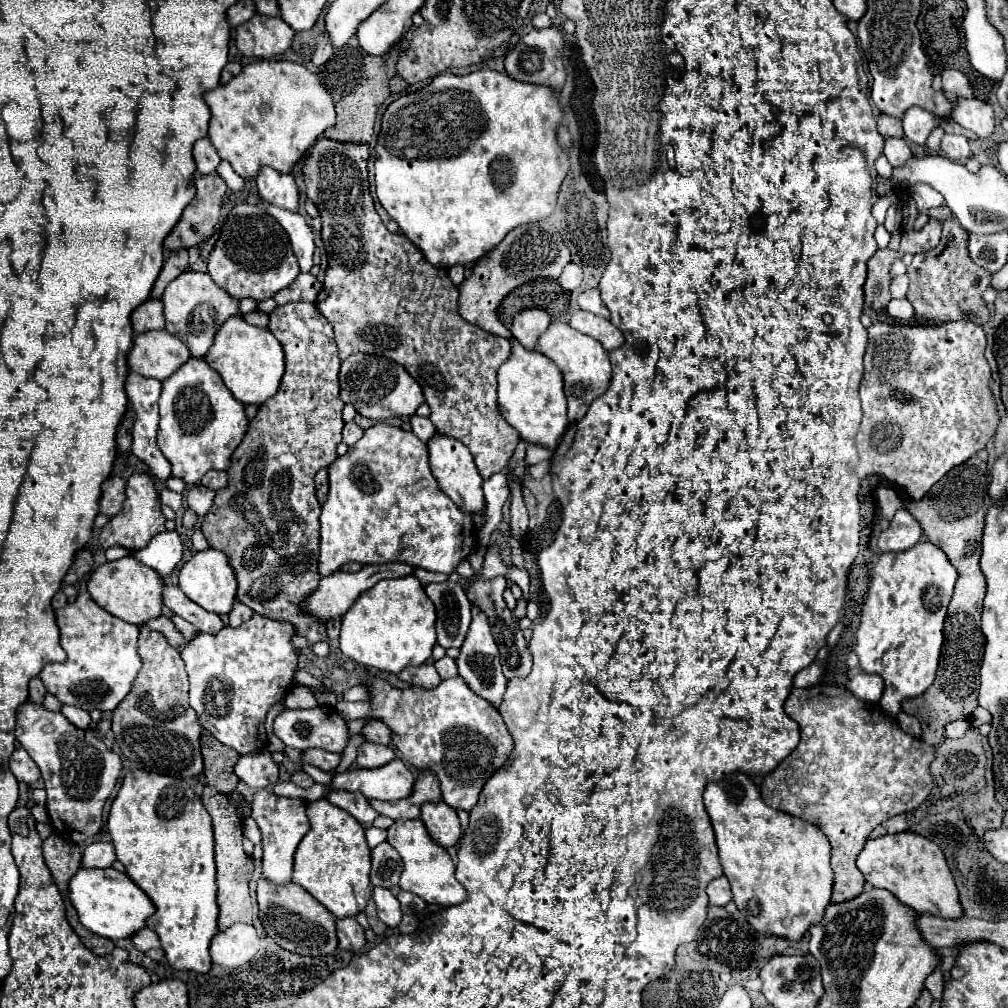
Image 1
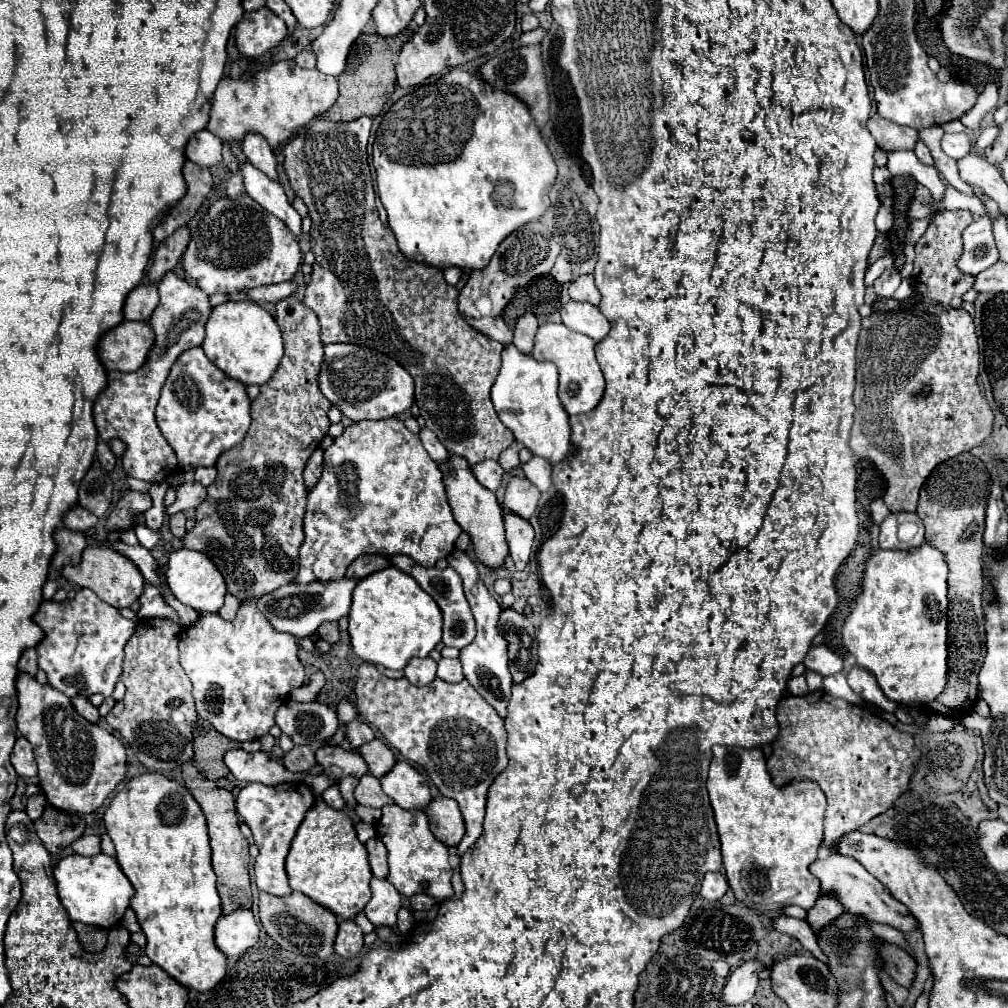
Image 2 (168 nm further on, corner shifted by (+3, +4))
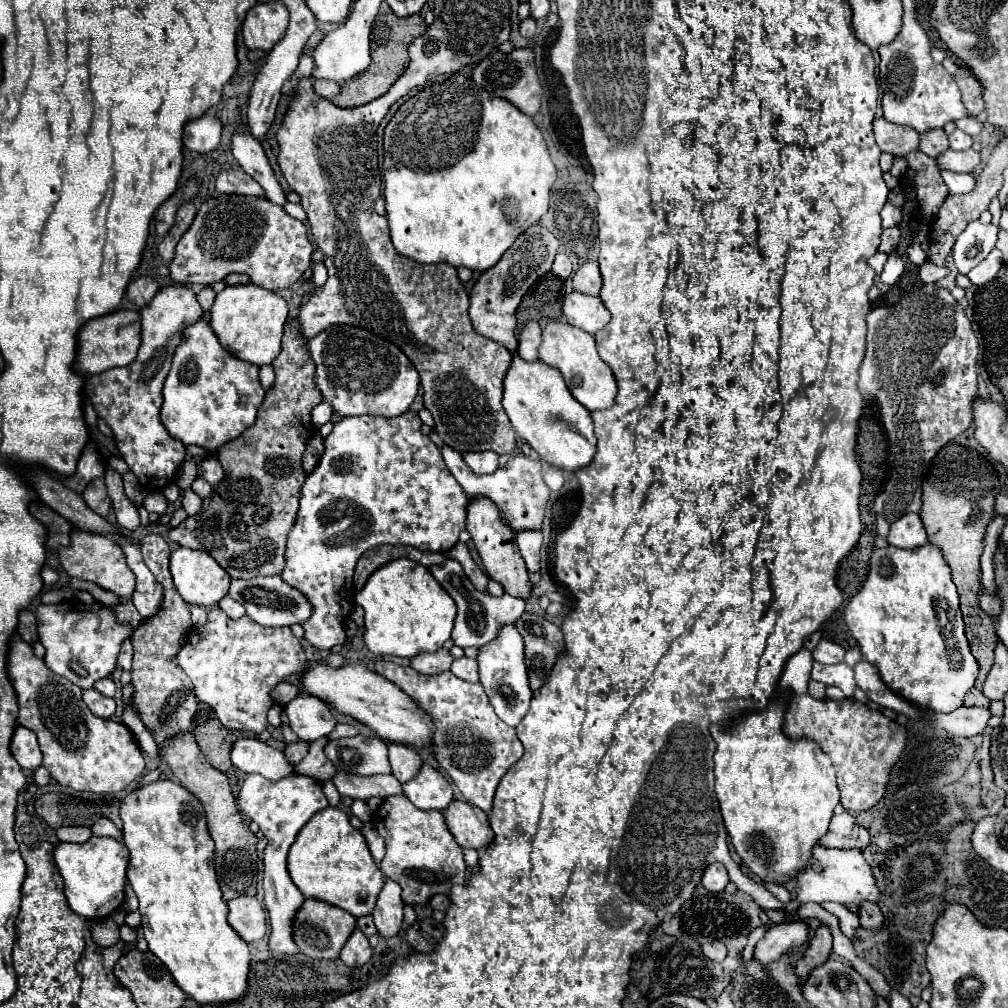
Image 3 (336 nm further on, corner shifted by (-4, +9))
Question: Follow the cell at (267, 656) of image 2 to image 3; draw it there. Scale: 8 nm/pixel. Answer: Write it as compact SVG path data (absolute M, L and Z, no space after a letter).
M218 606L208 612L208 622L204 626L194 628L188 634L186 644L178 652L178 666L192 680L196 698L206 702L206 704L210 704L212 710L216 712L218 720L226 728L246 730L246 732L254 732L254 734L264 732L266 726L268 726L266 712L272 706L270 690L278 682L286 680L288 676L300 674L304 670L306 662L308 660L306 660L306 654L304 654L304 650L300 646L300 640L290 632L290 628L266 628L266 626L256 624L248 616L232 620Z

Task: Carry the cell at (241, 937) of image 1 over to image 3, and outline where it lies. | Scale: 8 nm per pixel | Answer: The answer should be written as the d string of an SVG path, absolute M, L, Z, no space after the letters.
M238 896L228 902L228 922L242 940L258 942L266 936L266 914L256 896Z

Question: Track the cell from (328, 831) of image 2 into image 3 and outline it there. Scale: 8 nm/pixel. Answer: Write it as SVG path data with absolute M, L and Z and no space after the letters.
M332 806L312 816L304 826L304 832L296 836L292 852L288 852L288 872L296 888L300 888L306 898L332 904L356 918L374 910L376 898L384 886L384 874L372 860L364 836L350 824L348 816L340 808Z

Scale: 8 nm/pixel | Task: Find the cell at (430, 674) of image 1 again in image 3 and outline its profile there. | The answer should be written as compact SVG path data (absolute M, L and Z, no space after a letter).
M440 648L436 652L418 652L416 658L410 660L410 666L422 674L440 674L452 666L454 658L448 650Z

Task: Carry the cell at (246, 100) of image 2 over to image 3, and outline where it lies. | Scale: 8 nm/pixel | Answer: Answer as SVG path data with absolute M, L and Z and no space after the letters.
M318 80L316 84L314 84L314 90L320 94L320 96L324 96L324 98L332 98L332 96L336 96L338 94L338 90L340 90L340 86L336 84L336 82L328 82L328 80Z

